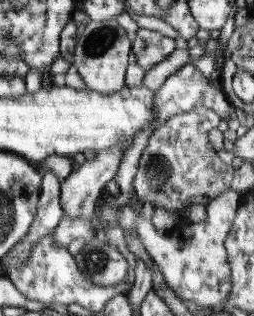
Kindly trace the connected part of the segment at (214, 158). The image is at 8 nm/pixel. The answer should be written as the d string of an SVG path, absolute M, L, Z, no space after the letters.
M203 106L171 116L154 130L148 146L139 156L132 181L135 197L146 202L148 208L159 206L168 212L189 210L191 205L206 205L223 192L230 190L234 167L225 166L209 142L209 131L217 128L221 116Z

